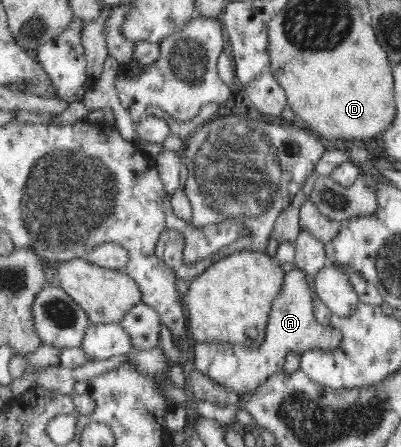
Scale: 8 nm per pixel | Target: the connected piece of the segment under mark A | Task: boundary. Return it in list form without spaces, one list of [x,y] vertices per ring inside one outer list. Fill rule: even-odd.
[[[297,268],[284,274],[282,289],[271,305],[266,335],[261,345],[251,348],[229,342],[197,342],[193,348],[194,368],[211,381],[225,384],[225,387],[239,395],[253,394],[259,386],[267,382],[267,378],[282,372],[286,356],[290,352],[303,354],[313,348],[335,350],[342,340],[342,334],[337,328],[321,326],[315,320],[313,308],[315,298],[311,297],[311,289],[305,275]]]

